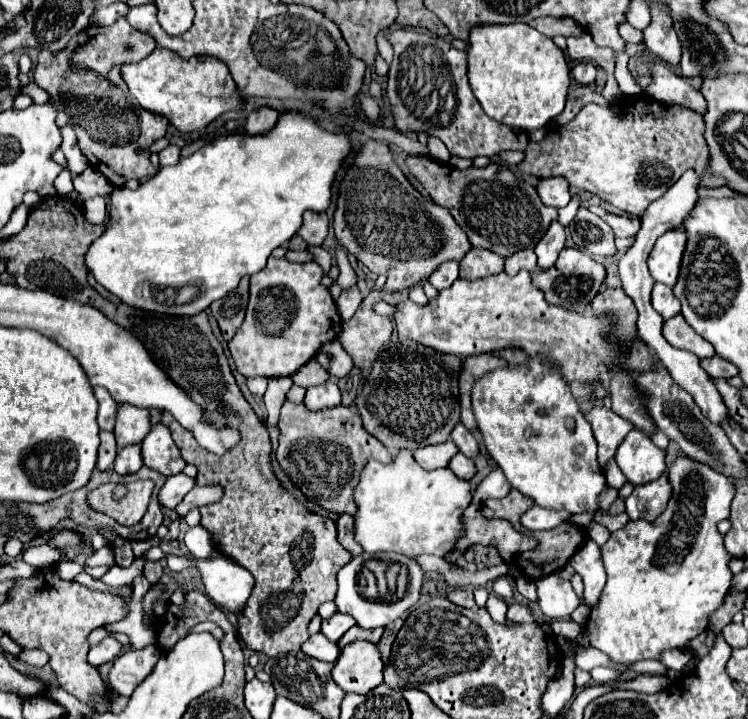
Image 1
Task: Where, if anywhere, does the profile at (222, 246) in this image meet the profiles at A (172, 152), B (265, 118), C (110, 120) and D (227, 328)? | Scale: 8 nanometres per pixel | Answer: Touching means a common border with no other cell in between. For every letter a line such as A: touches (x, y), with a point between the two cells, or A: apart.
A: touches (171, 165)
B: touches (263, 133)
C: touches (152, 176)
D: touches (229, 291)

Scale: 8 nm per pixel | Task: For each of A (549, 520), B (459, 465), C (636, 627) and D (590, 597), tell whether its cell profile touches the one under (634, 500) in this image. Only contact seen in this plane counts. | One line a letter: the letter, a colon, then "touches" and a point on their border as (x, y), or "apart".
A: apart
B: apart
C: touches (665, 505)
D: apart

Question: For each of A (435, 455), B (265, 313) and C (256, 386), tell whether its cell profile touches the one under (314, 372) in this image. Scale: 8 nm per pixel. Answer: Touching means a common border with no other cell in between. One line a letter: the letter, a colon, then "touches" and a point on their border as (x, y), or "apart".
A: apart
B: touches (300, 366)
C: apart

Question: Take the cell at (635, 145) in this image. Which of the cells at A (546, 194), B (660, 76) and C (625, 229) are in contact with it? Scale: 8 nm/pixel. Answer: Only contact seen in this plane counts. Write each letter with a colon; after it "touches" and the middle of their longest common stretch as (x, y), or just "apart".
A: touches (557, 175)
B: touches (673, 104)
C: touches (630, 215)

